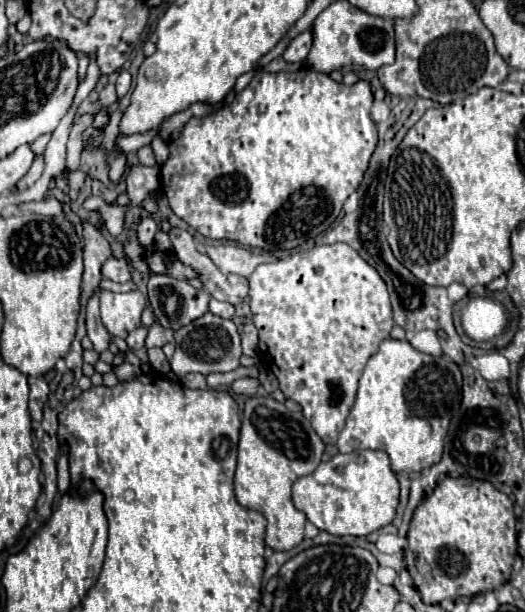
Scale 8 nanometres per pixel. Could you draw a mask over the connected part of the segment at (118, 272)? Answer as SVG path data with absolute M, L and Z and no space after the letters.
M109 258L103 264L103 276L113 280L113 282L129 282L131 280L131 266L127 264L127 260L119 260L119 258Z

